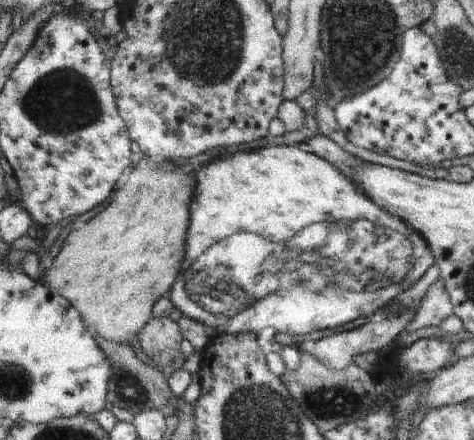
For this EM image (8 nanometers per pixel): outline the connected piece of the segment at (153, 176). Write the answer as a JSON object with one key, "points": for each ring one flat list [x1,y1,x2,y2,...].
{"points":[[135,160,121,175,107,208,98,209,93,218,67,235,41,280,79,311,92,333,133,346,133,338,139,340,139,332,152,317,153,304,167,296,177,280,185,256,193,190,193,177,180,175,176,167,165,176,163,162]]}

